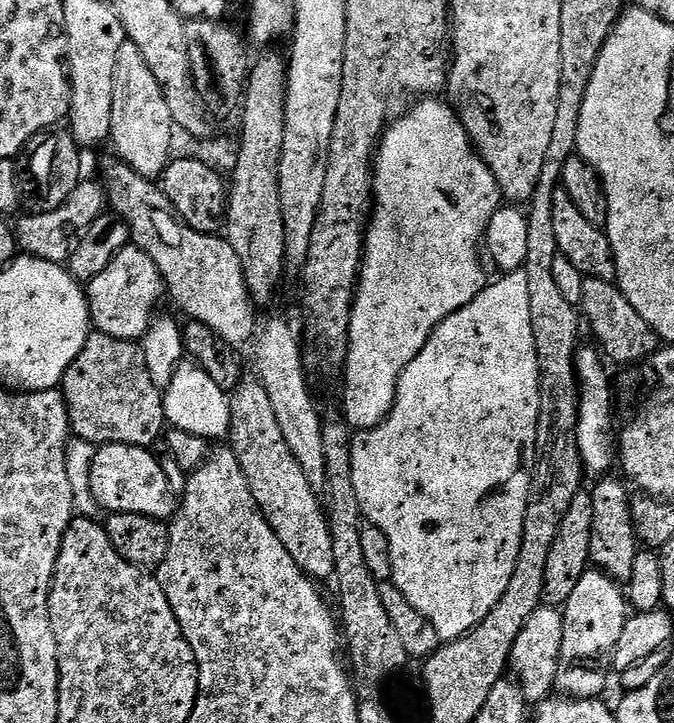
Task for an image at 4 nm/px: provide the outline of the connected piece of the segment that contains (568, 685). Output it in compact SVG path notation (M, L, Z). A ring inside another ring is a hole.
M586 571L578 578L578 587L563 604L562 611L562 654L558 660L556 688L563 695L578 700L603 697L608 671L614 668L612 655L616 652L618 638L622 638L622 626L626 626L630 615L625 589L602 571Z

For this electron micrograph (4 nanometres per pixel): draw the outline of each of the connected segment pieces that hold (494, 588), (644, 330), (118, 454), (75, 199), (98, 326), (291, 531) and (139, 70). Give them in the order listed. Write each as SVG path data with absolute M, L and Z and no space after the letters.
M522 270L501 275L499 278L501 280L497 284L489 283L478 294L478 298L474 298L474 302L470 302L466 306L462 306L462 310L450 314L432 331L432 337L426 342L426 346L422 346L422 350L414 358L414 362L410 362L410 366L406 366L406 370L400 373L396 382L396 397L392 403L390 414L378 426L357 431L352 442L354 491L358 493L358 502L364 511L365 521L378 526L378 530L382 530L382 534L386 534L386 538L390 542L390 558L394 562L391 583L395 584L398 590L402 590L402 594L406 594L406 602L410 602L410 606L414 606L414 610L418 610L418 614L422 614L428 619L430 626L434 626L434 630L438 630L440 639L444 642L457 640L459 636L465 636L471 628L476 628L478 622L482 622L482 618L486 618L486 614L490 614L490 610L494 610L494 606L498 606L502 594L506 594L506 586L510 586L510 574L514 574L514 562L518 562L518 550L522 546L522 530L524 529L524 519L526 518L528 495L532 492L532 478L529 468L537 455L536 435L538 434L540 371L538 370L538 350L534 350L534 326L530 322L530 290L526 290L526 274Z
M585 278L582 282L582 302L578 305L583 319L592 327L596 335L595 343L601 353L613 365L636 364L647 361L652 353L657 351L658 337L652 327L630 306L626 294L622 294L619 284L615 282L602 282L602 278Z
M101 444L90 472L94 498L105 513L142 514L155 520L171 521L178 507L177 493L172 492L166 473L155 451L129 444Z
M85 179L74 190L74 194L58 210L53 212L33 211L32 216L24 216L20 221L15 221L16 243L21 253L37 256L55 264L64 264L72 256L72 251L78 242L94 226L99 216L106 212L106 188L103 183L95 184L94 181Z
M129 246L120 251L118 258L114 258L114 262L110 262L110 266L106 266L98 278L87 281L86 295L95 331L110 338L140 342L157 315L156 307L160 299L165 299L166 289L162 274L158 266L154 266L150 254Z
M248 374L237 385L230 396L230 418L227 439L232 452L246 474L250 494L262 510L266 522L278 534L278 542L290 550L290 558L298 562L304 575L311 576L313 581L331 581L336 575L334 550L330 538L330 526L325 505L318 497L317 489L306 482L298 458L286 446L286 438L278 426L278 417L274 415L274 405L266 394L266 386L255 375Z
M125 42L122 50L118 50L118 62L114 66L114 110L112 111L112 134L110 144L116 147L121 161L129 164L134 171L149 178L160 178L170 163L172 152L172 132L174 125L170 106L166 106L166 98L162 86L158 86L158 78L150 72L146 58L142 58L142 50L131 42Z

